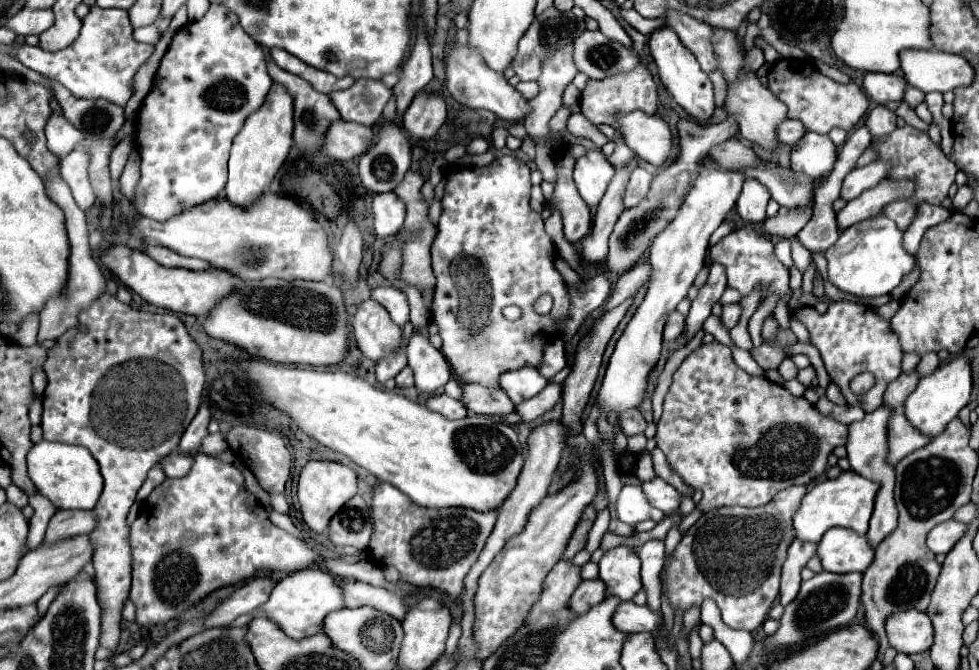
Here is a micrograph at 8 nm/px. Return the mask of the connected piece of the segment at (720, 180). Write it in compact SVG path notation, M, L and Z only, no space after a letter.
M705 169L699 179L695 181L693 189L685 197L677 217L665 227L663 233L659 233L651 245L651 255L649 261L653 265L653 273L649 279L647 295L643 303L639 305L637 313L625 327L623 335L619 337L615 351L609 359L607 373L603 377L603 385L597 393L597 405L599 411L609 419L611 415L615 417L613 423L613 435L601 435L603 445L613 445L617 433L621 431L621 415L629 409L637 409L641 401L645 399L647 385L649 385L649 373L655 369L661 347L663 347L663 327L667 317L675 311L675 307L687 297L689 287L693 285L693 279L697 273L703 269L705 259L707 259L707 249L709 249L709 237L711 233L725 221L727 213L733 209L741 185L745 181L743 173L723 173L723 171L713 171Z

